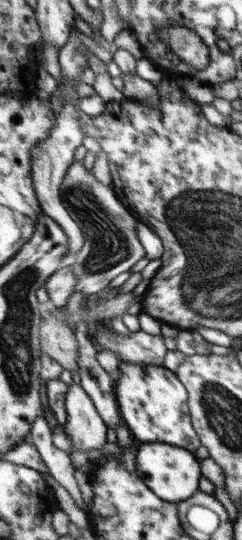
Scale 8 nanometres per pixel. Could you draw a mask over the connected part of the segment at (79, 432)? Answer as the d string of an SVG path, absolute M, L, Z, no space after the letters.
M71 383L67 386L66 413L67 420L62 426L67 437L70 438L70 452L98 449L106 443L107 425L102 421L96 410L94 410L90 395L78 384Z

